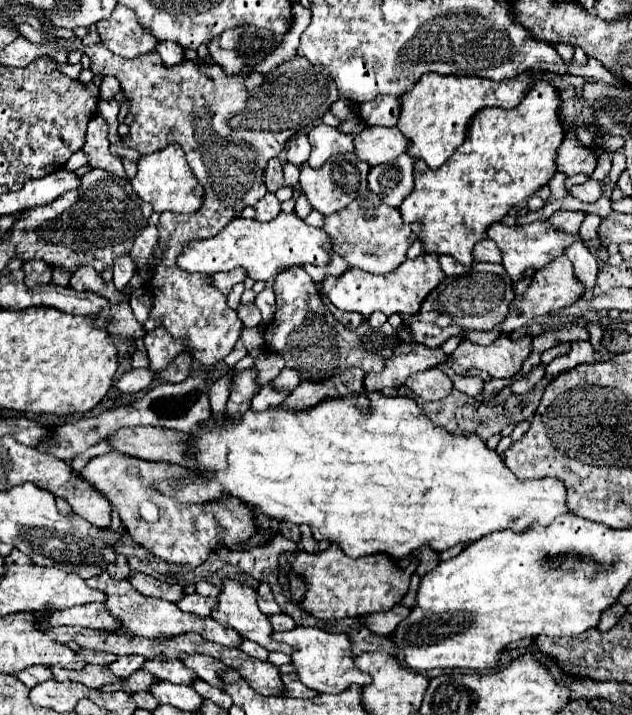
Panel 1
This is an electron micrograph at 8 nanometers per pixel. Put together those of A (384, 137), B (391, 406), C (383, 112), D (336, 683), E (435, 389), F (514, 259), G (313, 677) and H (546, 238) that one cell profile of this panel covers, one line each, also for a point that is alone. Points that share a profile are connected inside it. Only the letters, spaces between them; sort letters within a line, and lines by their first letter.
A
B
C
D G
E
F H

